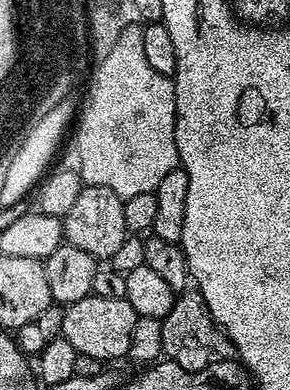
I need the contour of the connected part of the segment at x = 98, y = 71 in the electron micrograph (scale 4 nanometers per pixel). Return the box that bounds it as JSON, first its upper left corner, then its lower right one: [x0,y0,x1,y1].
[74,21,178,200]

